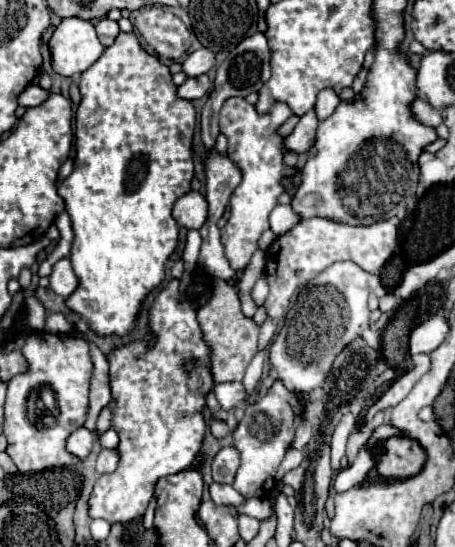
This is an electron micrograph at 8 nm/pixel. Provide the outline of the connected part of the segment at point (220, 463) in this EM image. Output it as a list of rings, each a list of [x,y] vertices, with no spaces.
[[[234,446],[222,448],[214,456],[214,460],[212,460],[212,476],[214,476],[214,482],[218,482],[218,484],[232,484],[236,472],[238,472],[238,466],[240,466],[238,450],[234,450]]]

